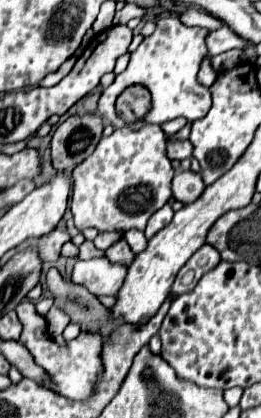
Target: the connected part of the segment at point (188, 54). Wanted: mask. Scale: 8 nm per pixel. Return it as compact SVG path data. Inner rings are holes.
M161 17L157 21L157 27L153 35L145 37L141 45L131 53L127 69L115 77L115 81L103 89L101 99L99 99L99 115L103 117L105 124L110 124L114 128L127 127L131 123L123 121L115 113L115 101L123 89L131 85L143 85L151 93L151 109L143 119L139 119L132 126L141 128L146 124L161 125L169 119L175 117L185 117L187 121L197 121L199 117L207 115L211 109L211 91L203 87L197 81L197 73L201 67L201 61L209 57L205 37L209 35L209 29L199 29L199 27L185 27L177 17Z

